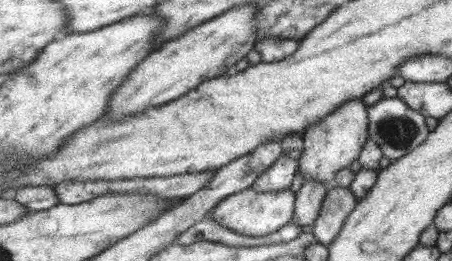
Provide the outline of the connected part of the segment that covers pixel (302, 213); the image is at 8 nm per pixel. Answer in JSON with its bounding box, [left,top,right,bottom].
[291,179,329,226]

